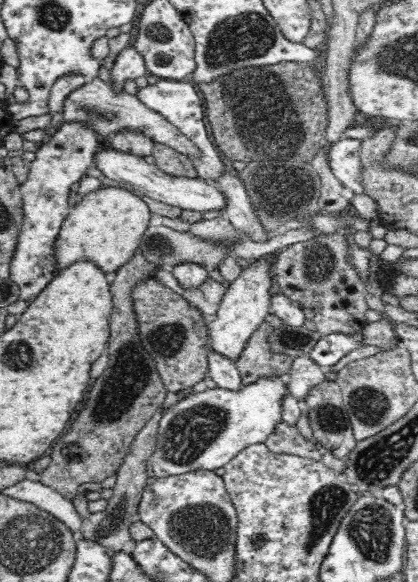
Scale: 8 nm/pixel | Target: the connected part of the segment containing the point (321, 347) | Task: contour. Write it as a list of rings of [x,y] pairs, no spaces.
[[[357,329],[353,333],[331,333],[319,338],[309,356],[323,369],[329,369],[329,367],[339,363],[339,360],[351,351],[365,345],[364,329]]]

